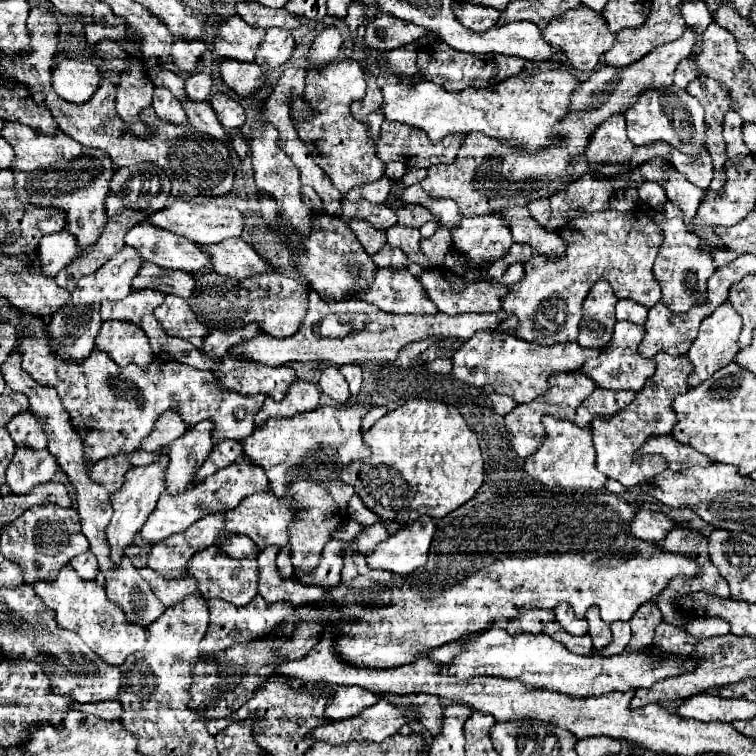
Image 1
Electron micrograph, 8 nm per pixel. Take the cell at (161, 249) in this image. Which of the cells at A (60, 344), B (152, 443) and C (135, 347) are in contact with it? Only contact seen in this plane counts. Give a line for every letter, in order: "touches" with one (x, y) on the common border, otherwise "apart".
A: touches (136, 250)
B: apart
C: apart

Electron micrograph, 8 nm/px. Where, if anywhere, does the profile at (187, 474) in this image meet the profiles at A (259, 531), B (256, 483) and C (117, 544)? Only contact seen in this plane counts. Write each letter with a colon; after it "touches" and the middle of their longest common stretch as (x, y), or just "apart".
A: apart
B: touches (176, 494)
C: touches (165, 471)

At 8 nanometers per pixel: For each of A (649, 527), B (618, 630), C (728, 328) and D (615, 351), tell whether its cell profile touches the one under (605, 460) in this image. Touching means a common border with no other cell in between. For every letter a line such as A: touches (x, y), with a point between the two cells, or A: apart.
A: apart
B: apart
C: touches (692, 369)
D: touches (649, 376)

